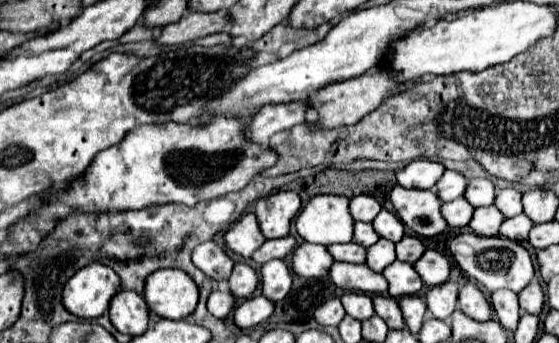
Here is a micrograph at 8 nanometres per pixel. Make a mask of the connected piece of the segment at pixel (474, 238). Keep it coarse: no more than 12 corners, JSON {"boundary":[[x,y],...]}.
{"boundary":[[463,232],[449,250],[489,292],[521,292],[531,254],[505,236]]}

